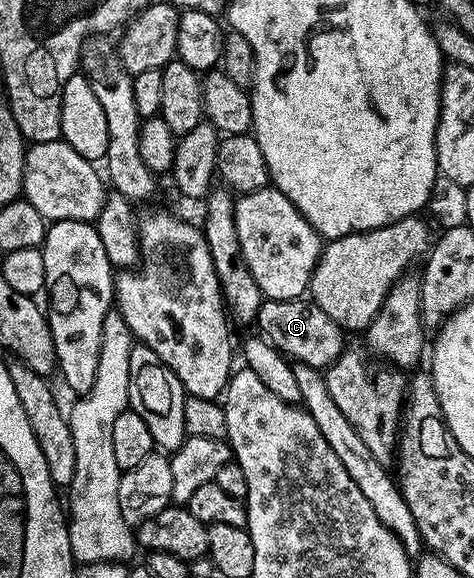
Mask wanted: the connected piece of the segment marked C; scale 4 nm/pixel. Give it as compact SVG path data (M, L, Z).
M307 298L265 299L256 315L255 326L260 327L259 334L277 347L281 355L289 360L305 363L317 369L326 369L346 350L345 332L318 305Z

